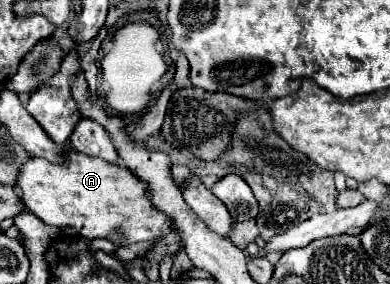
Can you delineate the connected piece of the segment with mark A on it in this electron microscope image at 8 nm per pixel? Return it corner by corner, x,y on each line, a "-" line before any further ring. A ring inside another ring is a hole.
71,152
67,156
67,164
53,164
45,158
31,158
21,166
19,182
17,186
23,192
23,202
29,212
39,216
45,224
51,226
71,226
75,228
83,238
95,240
95,238
107,238
115,246
123,244
135,244
135,242
149,242
163,234
163,228
167,226
167,214
159,212
149,198
149,188
143,184
129,168
119,164
105,164
105,160
85,156
79,152

